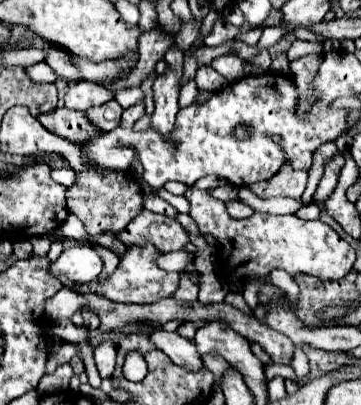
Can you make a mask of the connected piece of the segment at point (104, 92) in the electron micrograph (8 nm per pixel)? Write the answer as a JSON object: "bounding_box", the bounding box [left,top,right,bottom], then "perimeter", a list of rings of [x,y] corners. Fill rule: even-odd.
{"bounding_box":[63,81,113,111],"perimeter":[[[77,81],[67,89],[67,93],[63,97],[63,103],[65,103],[67,109],[87,111],[89,107],[103,105],[103,103],[107,103],[111,99],[113,99],[113,93],[107,87],[87,83],[87,81]]]}

